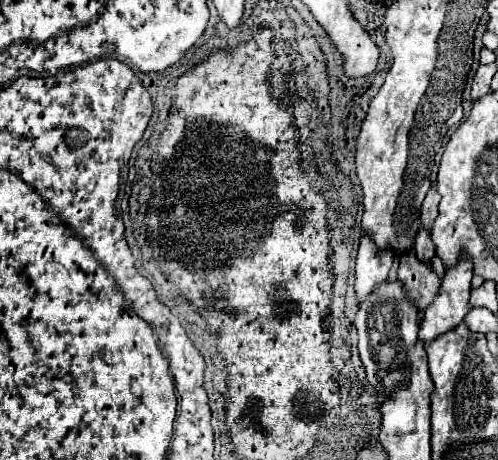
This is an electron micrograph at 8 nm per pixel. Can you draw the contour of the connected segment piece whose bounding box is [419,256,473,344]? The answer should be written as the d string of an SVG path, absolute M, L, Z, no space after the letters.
M465 256L455 268L447 270L433 304L423 312L419 326L419 340L423 344L433 342L463 322L463 316L469 312L471 278L471 262Z

